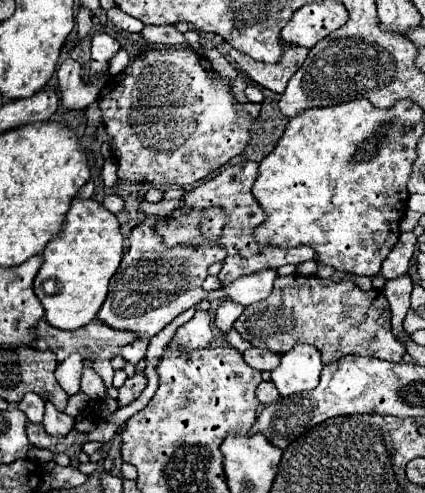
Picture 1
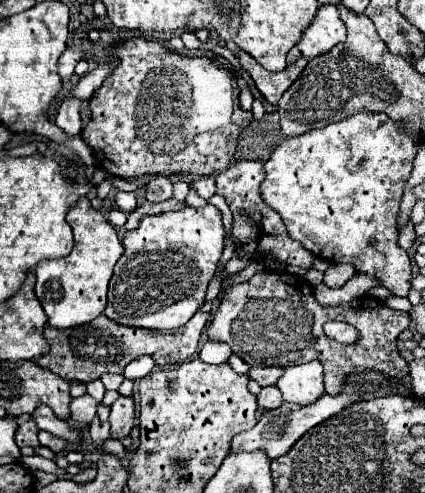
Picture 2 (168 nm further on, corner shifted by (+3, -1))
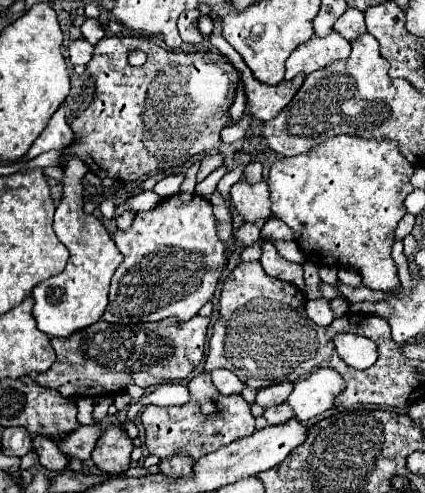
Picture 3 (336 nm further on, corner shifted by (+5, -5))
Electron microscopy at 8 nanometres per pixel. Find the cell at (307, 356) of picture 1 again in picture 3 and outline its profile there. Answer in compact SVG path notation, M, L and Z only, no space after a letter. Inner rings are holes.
M316 369L308 377L294 383L288 405L300 421L308 421L334 405L334 397L344 389L342 377L334 369Z

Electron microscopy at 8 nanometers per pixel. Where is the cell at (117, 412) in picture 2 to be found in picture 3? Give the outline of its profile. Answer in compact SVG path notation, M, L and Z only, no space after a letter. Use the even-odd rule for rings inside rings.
M114 419L114 423L110 423L104 429L102 437L98 439L98 445L92 453L92 459L102 473L120 475L130 465L132 449L134 449L132 439L122 429L122 423Z

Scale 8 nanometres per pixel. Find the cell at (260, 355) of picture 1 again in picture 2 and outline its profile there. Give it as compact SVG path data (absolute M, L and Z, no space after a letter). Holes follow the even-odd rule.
M250 367L250 379L256 381L260 387L270 387L276 385L282 371L284 369L280 367Z

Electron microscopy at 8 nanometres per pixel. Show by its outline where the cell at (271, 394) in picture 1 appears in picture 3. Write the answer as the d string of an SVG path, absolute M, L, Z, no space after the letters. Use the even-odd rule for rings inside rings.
M286 403L272 405L272 407L266 407L266 409L264 409L264 419L268 421L268 425L280 425L280 423L288 421L292 415L294 415L294 413L292 413L290 405L286 405Z

